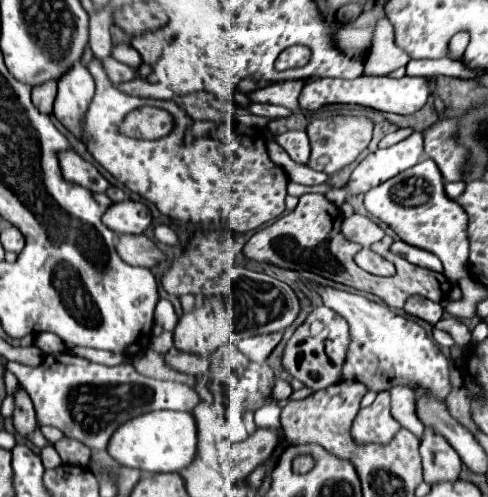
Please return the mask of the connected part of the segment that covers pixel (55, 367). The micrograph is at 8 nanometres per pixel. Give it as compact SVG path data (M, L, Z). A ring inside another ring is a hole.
M70 352L48 354L36 368L18 362L8 362L6 368L18 378L18 382L32 398L38 426L56 426L64 432L66 438L82 442L92 452L104 450L114 430L132 416L146 412L144 406L150 410L192 412L200 402L200 396L186 384L142 376L130 364L112 368L94 364Z

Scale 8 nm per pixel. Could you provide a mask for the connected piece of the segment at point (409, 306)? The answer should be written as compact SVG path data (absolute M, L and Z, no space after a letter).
M408 298L408 302L404 304L404 312L410 316L416 316L420 320L426 320L430 324L436 324L444 314L440 304L426 300L426 298Z

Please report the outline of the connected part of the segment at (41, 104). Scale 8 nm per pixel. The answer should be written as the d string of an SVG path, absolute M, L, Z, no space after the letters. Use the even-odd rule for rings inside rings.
M46 82L32 88L32 102L42 114L52 114L52 104L56 98L56 82Z

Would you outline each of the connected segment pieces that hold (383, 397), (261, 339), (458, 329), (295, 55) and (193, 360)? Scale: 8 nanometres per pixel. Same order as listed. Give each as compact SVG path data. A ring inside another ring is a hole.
M378 392L376 400L368 408L362 408L358 414L372 414L372 442L386 444L400 430L400 424L390 414L390 394L388 392Z
M280 332L266 334L266 336L252 336L238 342L238 350L244 352L250 360L266 360L270 352L276 348L276 344L280 342L280 338L282 338Z
M442 318L442 320L436 324L436 328L448 332L448 334L454 338L454 342L456 342L458 346L462 346L462 348L466 348L466 346L470 344L470 330L468 330L458 318Z
M294 45L282 51L282 54L276 58L274 67L278 72L291 68L302 67L310 59L310 49L302 45Z
M172 348L164 354L164 362L176 372L192 374L192 376L204 374L212 366L212 360L206 360L206 358L200 358L194 354L186 354L186 352L180 352L176 348Z

